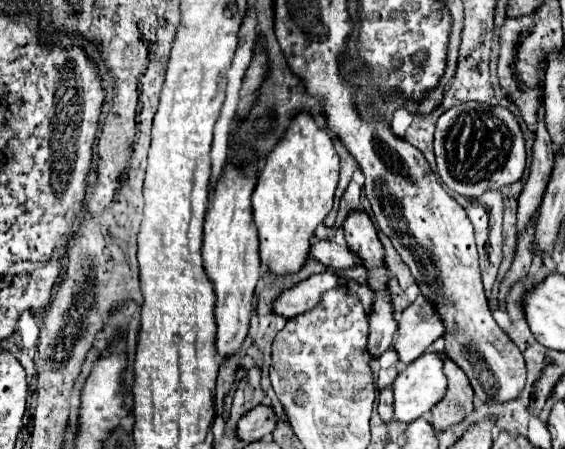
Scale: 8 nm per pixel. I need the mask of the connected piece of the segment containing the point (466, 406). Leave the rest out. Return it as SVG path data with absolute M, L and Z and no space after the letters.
M446 357L444 359L444 375L448 377L448 391L442 397L438 405L434 405L432 413L432 425L436 431L442 431L454 423L460 423L472 409L474 409L474 391L470 387L470 381L466 373Z

